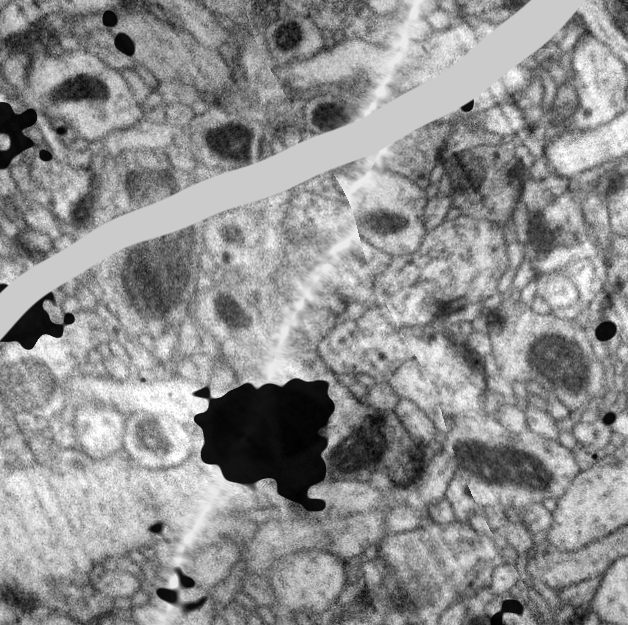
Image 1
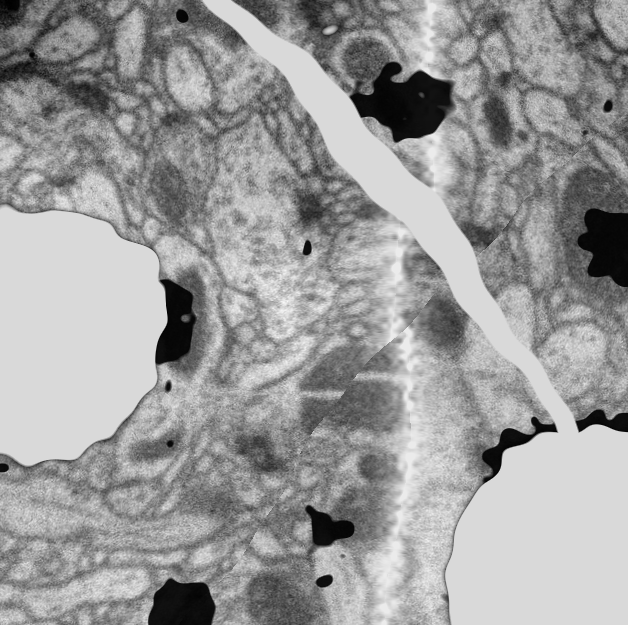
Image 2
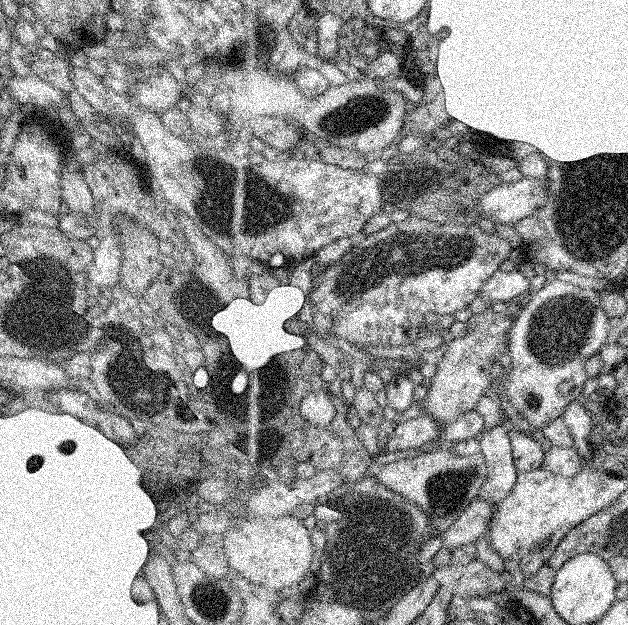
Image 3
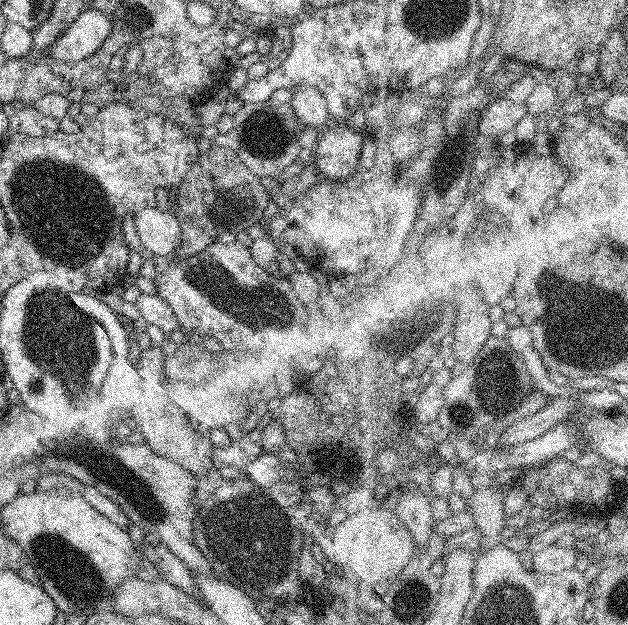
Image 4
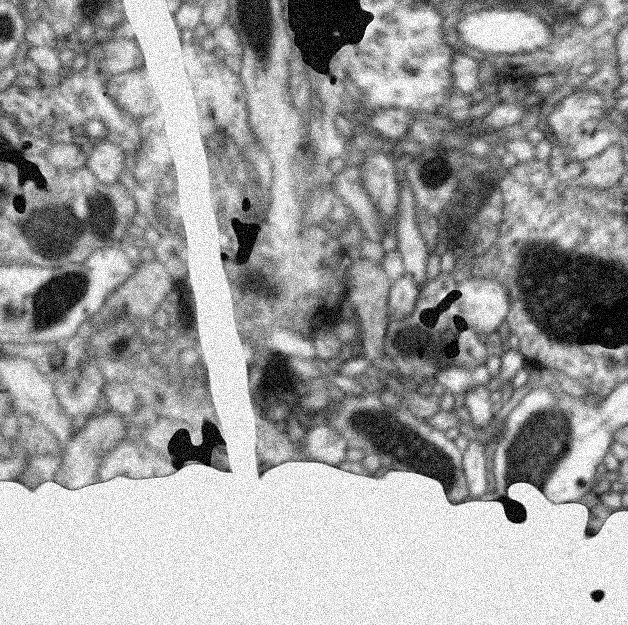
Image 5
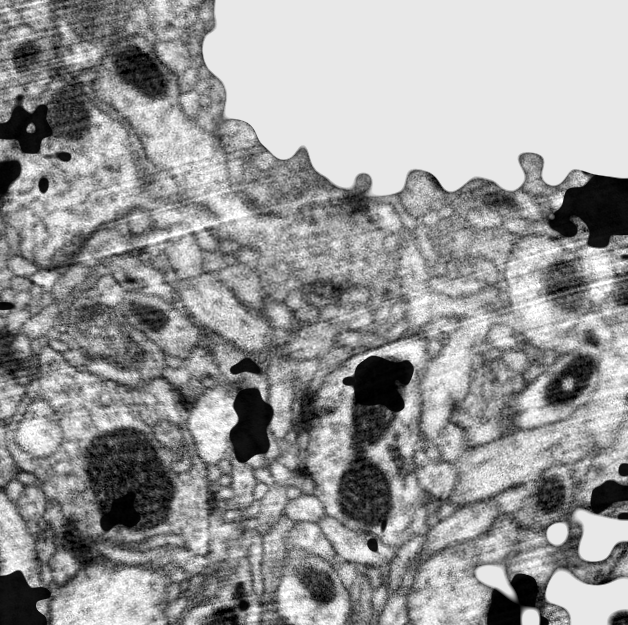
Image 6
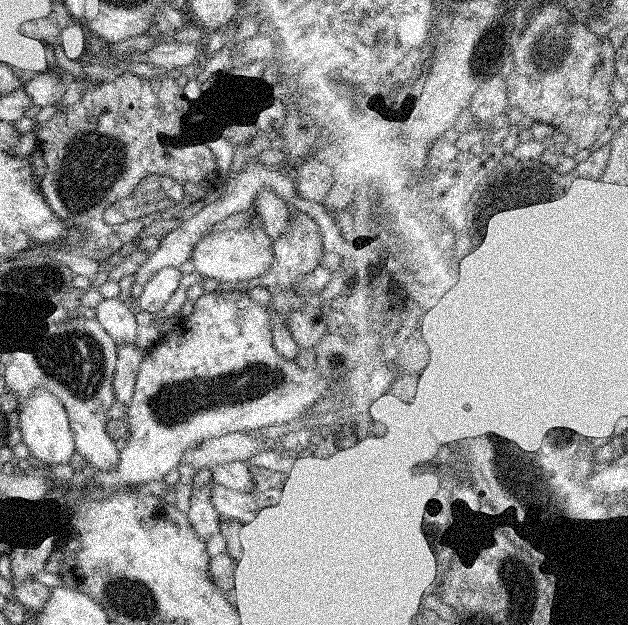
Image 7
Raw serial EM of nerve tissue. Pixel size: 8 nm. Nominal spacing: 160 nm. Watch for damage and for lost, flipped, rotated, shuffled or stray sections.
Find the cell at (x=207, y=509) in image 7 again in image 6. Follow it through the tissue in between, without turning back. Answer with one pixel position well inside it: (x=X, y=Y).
(x=436, y=478)

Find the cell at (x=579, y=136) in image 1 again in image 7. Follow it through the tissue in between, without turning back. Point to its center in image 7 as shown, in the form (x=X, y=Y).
(x=241, y=255)

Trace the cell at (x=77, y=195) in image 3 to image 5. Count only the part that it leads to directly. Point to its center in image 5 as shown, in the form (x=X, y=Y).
(x=106, y=163)

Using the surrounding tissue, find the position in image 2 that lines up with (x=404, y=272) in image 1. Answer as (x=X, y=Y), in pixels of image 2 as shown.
(x=249, y=260)

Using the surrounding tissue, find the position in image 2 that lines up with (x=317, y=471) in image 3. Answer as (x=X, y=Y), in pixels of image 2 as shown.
(x=515, y=286)

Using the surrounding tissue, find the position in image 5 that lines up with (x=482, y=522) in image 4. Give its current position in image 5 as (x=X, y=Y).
(x=61, y=430)

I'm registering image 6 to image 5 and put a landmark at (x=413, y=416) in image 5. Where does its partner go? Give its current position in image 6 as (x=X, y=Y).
(x=333, y=431)

